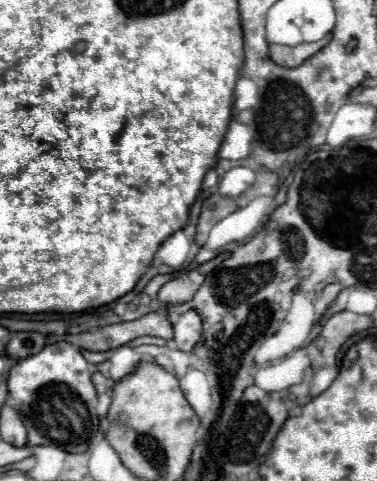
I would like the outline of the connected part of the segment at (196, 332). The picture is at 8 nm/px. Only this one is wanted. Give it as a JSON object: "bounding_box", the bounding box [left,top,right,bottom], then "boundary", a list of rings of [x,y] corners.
{"bounding_box":[174,311,202,351],"boundary":[[[188,311],[178,317],[174,323],[174,343],[180,351],[192,351],[192,347],[200,341],[202,321],[196,311]]]}

